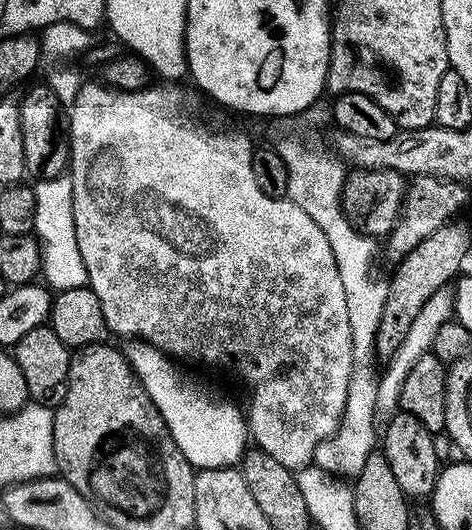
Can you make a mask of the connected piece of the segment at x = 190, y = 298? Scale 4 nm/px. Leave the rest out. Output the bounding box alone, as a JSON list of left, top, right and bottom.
[68,81,354,471]

